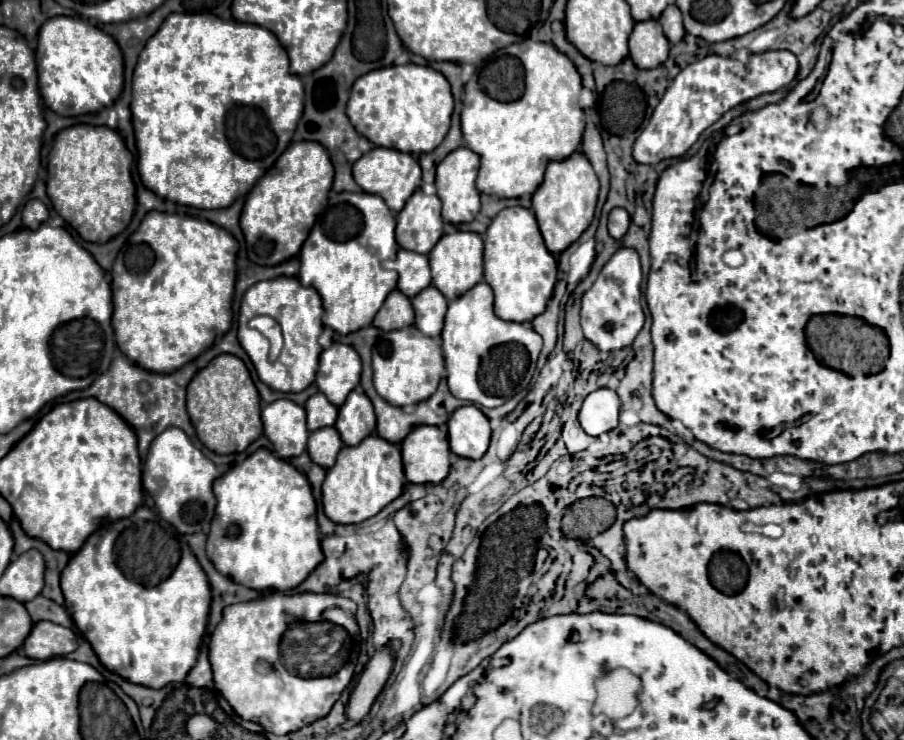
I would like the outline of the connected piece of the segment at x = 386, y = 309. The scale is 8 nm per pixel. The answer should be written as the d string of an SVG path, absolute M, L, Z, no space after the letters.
M394 290L388 294L388 298L384 300L382 308L378 310L378 314L374 318L374 326L384 332L406 328L412 322L414 322L412 304L400 290Z

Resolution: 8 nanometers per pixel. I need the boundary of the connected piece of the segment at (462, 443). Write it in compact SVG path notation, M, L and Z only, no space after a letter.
M476 406L458 408L448 420L450 450L462 458L478 460L490 444L488 418Z

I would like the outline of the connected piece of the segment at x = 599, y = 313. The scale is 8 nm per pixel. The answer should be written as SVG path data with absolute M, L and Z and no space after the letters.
M620 248L602 268L592 288L582 296L580 324L586 340L590 340L602 352L614 352L632 344L644 326L642 312L642 270L640 258L632 248Z

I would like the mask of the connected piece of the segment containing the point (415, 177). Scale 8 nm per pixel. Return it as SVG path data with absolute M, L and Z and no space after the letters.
M372 148L354 164L352 172L354 172L356 184L364 192L384 198L384 202L388 204L388 208L392 208L392 212L400 212L408 196L412 196L412 192L420 188L420 182L422 182L422 170L420 170L420 164L414 160L414 156L392 148Z

